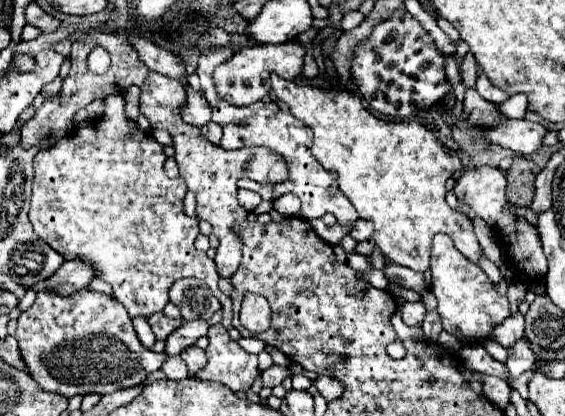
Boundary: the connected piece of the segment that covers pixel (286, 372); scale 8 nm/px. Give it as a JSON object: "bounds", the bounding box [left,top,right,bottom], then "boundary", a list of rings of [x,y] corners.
{"bounds":[262,365,292,387],"boundary":[[[272,365],[268,367],[266,371],[262,371],[262,381],[264,381],[264,387],[276,387],[276,385],[282,385],[282,381],[286,377],[292,377],[292,371],[288,365]]]}

